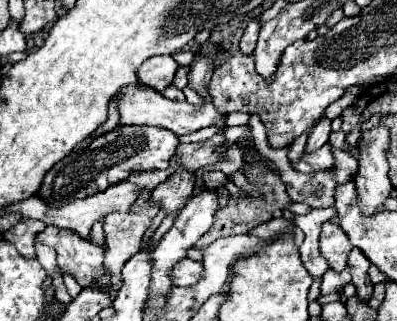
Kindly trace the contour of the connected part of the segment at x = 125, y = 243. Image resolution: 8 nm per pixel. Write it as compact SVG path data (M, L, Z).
M143 191L131 213L127 215L111 213L105 217L103 225L107 235L105 265L113 275L115 291L121 287L121 269L125 261L131 259L131 255L135 255L141 249L141 237L149 229L151 219L157 215L157 207L149 203L149 197L151 193Z

